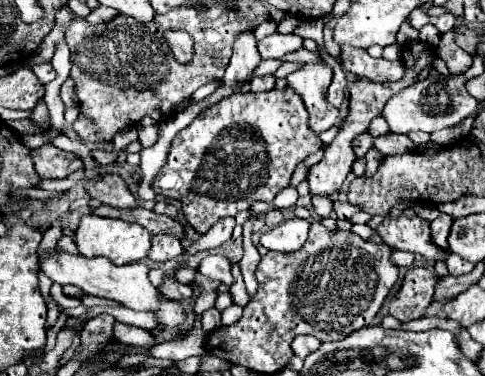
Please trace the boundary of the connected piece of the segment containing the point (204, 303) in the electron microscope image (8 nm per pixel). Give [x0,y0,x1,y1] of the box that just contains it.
[194,291,216,315]

